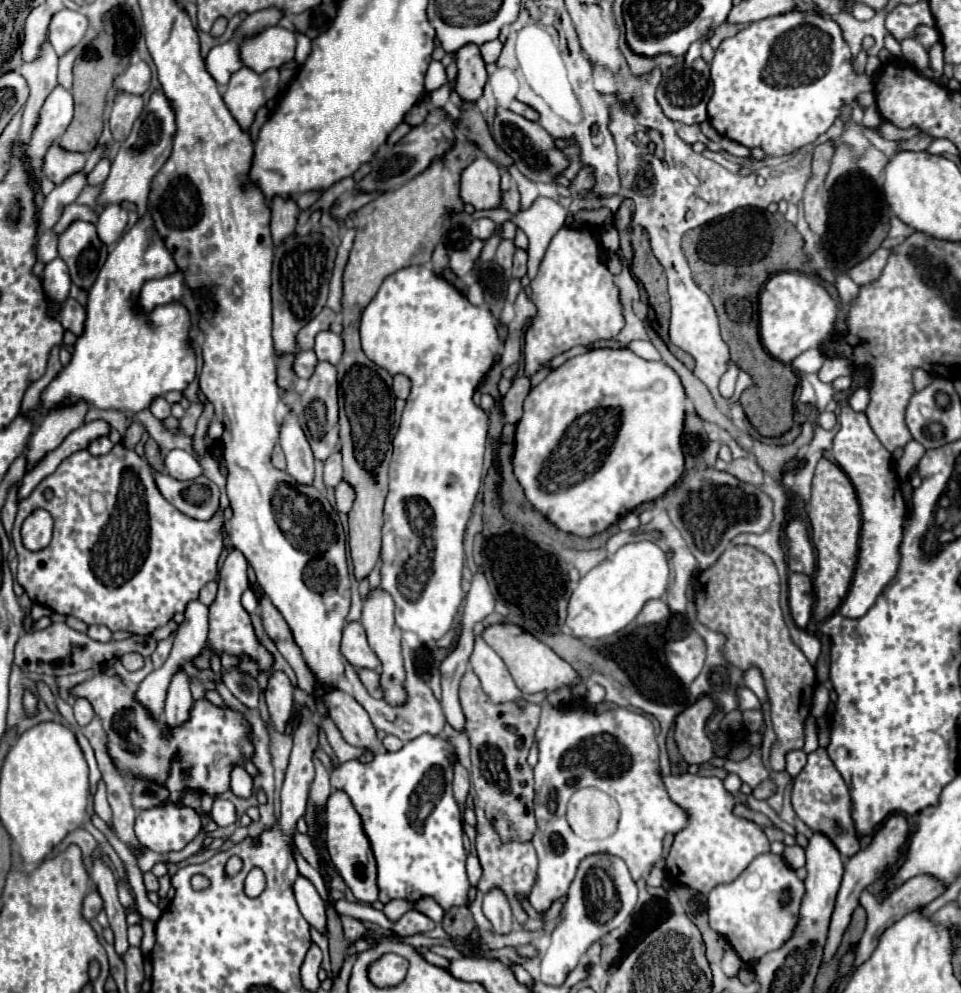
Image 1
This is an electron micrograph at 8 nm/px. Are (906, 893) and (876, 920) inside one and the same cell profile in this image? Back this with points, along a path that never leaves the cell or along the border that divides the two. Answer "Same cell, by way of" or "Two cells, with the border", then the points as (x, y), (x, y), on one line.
Same cell, by way of (887, 903)

